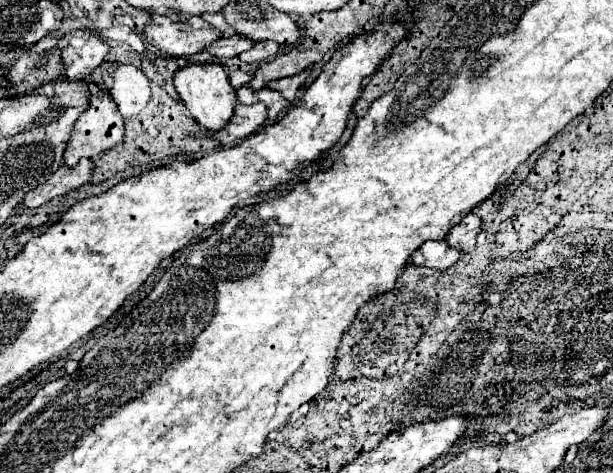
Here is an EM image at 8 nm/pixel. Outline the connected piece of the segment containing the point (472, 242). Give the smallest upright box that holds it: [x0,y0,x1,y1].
[446,214,480,252]

